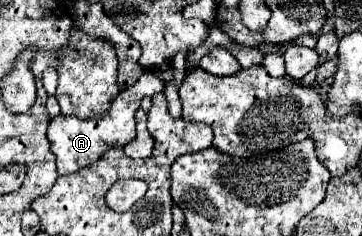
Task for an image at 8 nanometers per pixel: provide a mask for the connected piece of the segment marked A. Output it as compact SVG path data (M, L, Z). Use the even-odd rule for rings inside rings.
M145 72L135 86L125 88L119 92L119 96L111 102L111 110L103 118L91 118L91 120L81 120L77 116L57 116L51 120L47 138L51 142L51 152L57 158L57 170L59 174L73 174L83 166L93 164L99 160L109 148L123 148L135 138L135 112L139 110L139 102L143 96L153 96L157 92L165 90L165 82L157 78L153 72Z

